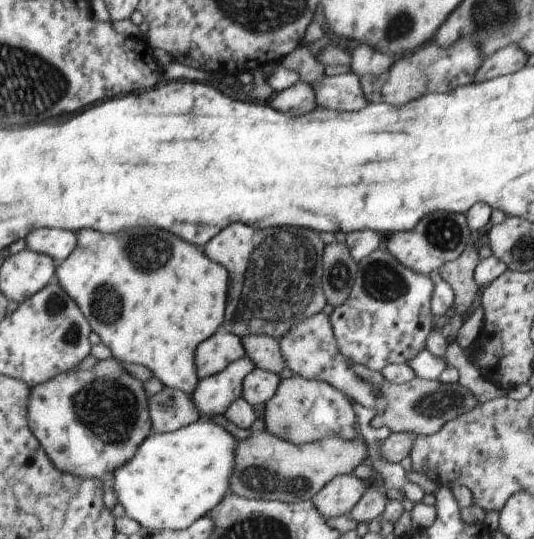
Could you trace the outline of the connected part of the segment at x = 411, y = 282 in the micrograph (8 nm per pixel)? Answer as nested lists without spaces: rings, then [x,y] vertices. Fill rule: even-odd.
[[[378,249],[370,256],[363,258],[363,260],[358,263],[358,274],[349,299],[346,299],[342,306],[336,307],[331,316],[328,317],[341,355],[345,360],[348,358],[349,360],[353,360],[354,364],[363,364],[363,366],[367,367],[370,371],[380,372],[382,372],[388,365],[407,363],[409,360],[415,359],[418,356],[418,353],[426,349],[426,343],[430,333],[436,330],[433,326],[434,315],[430,310],[435,288],[436,284],[433,282],[431,276],[425,275],[424,273],[417,273],[406,268],[400,261],[397,261],[393,256],[391,256],[388,250]]]

